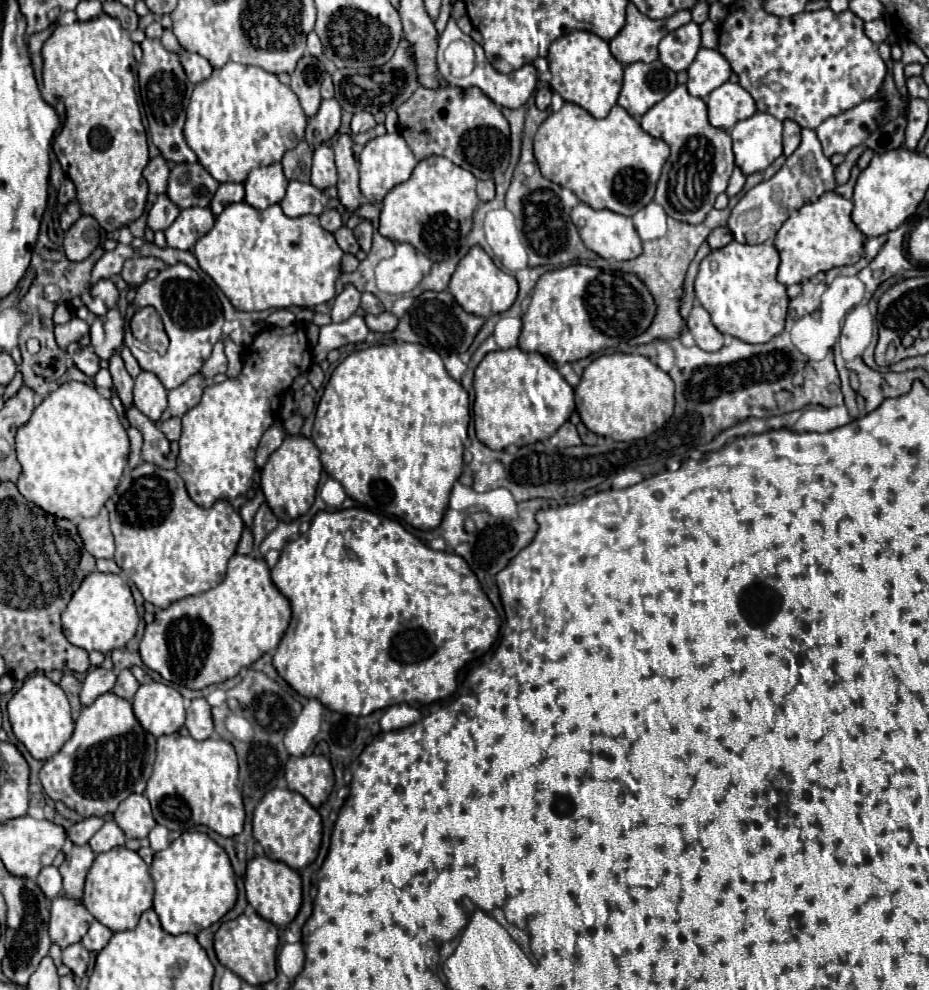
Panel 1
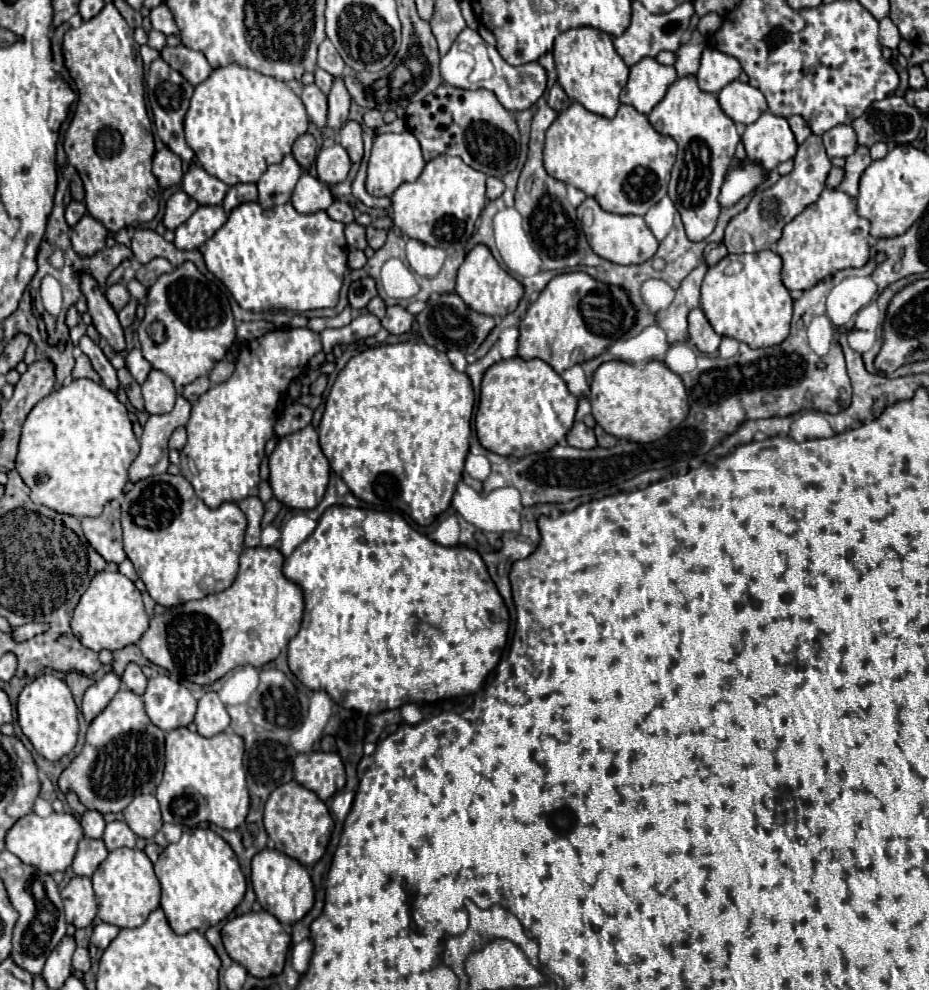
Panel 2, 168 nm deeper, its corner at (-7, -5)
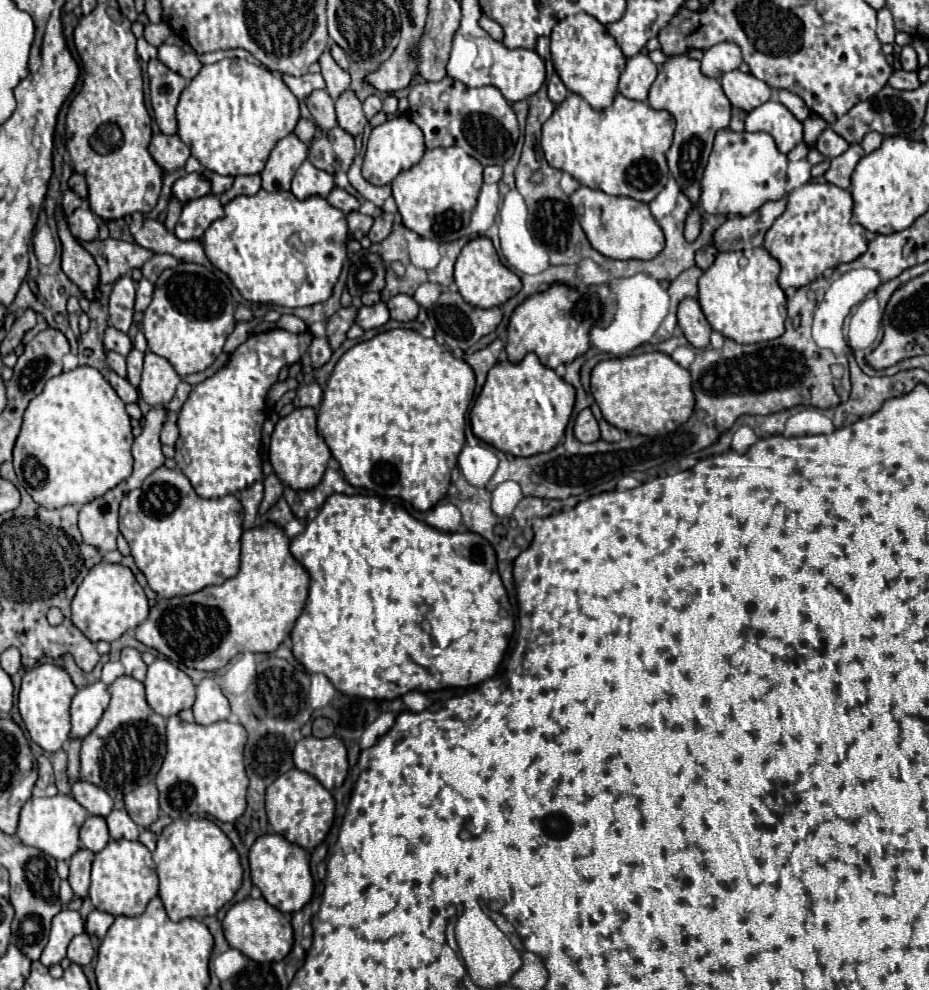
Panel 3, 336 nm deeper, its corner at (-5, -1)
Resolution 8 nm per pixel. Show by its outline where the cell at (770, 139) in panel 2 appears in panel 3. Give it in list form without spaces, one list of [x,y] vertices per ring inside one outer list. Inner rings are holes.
[[[766,101],[746,117],[746,131],[766,131],[774,137],[782,153],[792,151],[802,139],[802,121],[798,121],[780,101]]]

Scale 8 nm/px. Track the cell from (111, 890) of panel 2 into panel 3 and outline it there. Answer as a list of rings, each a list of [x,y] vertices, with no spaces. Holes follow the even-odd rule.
[[[110,841],[100,853],[96,853],[92,863],[90,899],[98,911],[118,915],[140,915],[144,913],[148,901],[158,895],[158,875],[152,861],[152,853],[140,841]]]

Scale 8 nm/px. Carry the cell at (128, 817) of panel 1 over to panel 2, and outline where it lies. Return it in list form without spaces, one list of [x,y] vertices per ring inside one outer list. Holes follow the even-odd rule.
[[[138,795],[124,809],[124,821],[142,839],[152,839],[162,829],[160,805],[154,795]]]

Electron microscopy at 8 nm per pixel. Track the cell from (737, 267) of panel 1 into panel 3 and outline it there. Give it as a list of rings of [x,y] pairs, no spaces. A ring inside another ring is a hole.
[[[764,249],[718,253],[710,269],[698,281],[698,301],[710,327],[736,343],[760,343],[784,333],[786,295],[778,285],[780,265]]]

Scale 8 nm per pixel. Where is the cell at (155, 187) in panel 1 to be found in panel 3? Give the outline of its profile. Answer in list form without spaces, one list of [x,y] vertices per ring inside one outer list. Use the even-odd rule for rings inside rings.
[[[164,133],[152,137],[150,153],[166,173],[184,167],[186,159],[190,157],[190,149],[180,141],[178,135],[164,135]]]

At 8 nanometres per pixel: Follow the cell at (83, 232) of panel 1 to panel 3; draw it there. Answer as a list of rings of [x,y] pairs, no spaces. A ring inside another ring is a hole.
[[[76,209],[70,217],[68,217],[68,225],[72,235],[78,241],[92,241],[98,237],[98,223],[96,223],[96,215],[90,209]]]

